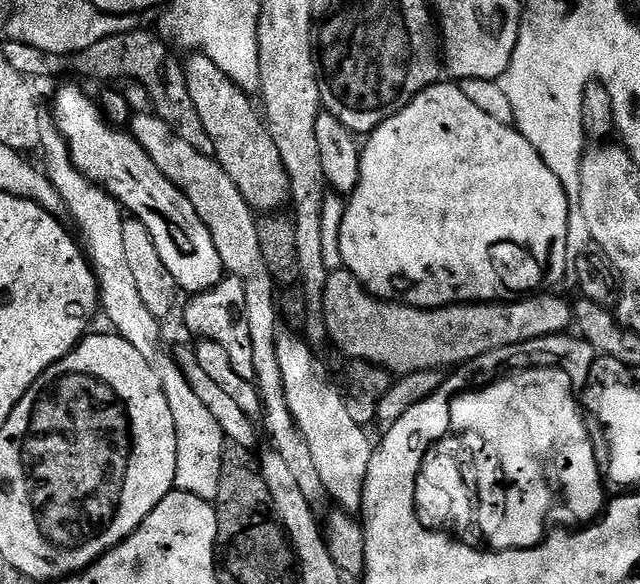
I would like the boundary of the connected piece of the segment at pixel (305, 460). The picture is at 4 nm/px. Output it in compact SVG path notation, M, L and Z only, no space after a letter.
M135 115L129 124L130 134L149 153L153 165L189 197L193 209L197 209L197 217L205 221L209 233L213 237L213 245L217 245L217 253L221 253L223 270L228 276L245 288L245 305L242 307L247 324L249 337L253 337L253 365L255 366L254 382L259 389L259 399L263 402L261 423L265 435L271 438L270 446L285 460L291 476L297 480L305 501L319 505L327 499L325 485L321 485L321 476L309 453L309 445L305 445L305 437L297 429L293 417L289 413L289 405L285 401L285 389L281 381L281 365L277 365L275 352L275 321L279 319L277 312L277 284L265 265L265 253L261 253L261 241L257 241L255 228L256 212L241 197L237 185L225 173L225 169L210 155L197 153L189 141L185 141L175 132L174 127L158 115Z

